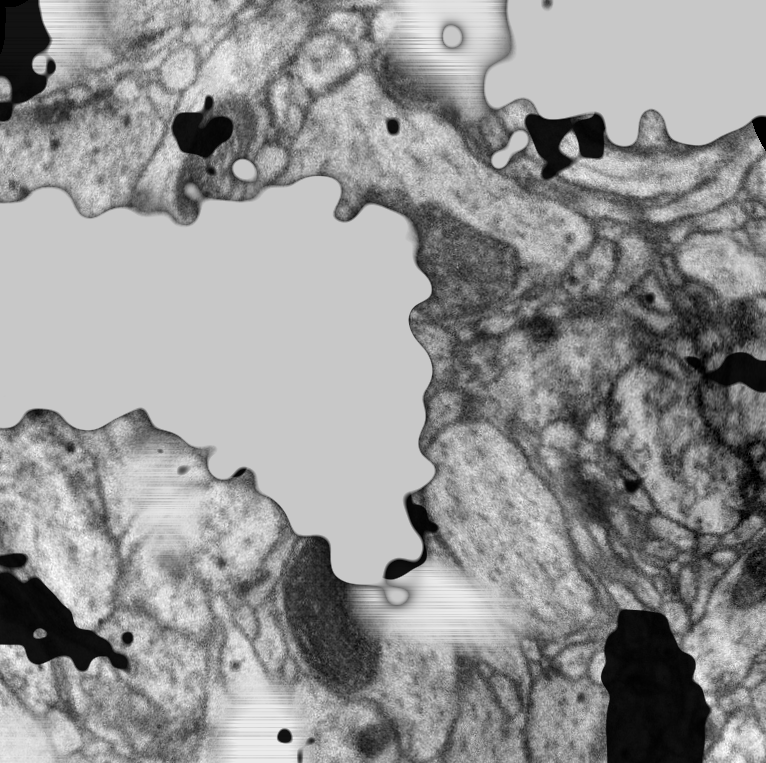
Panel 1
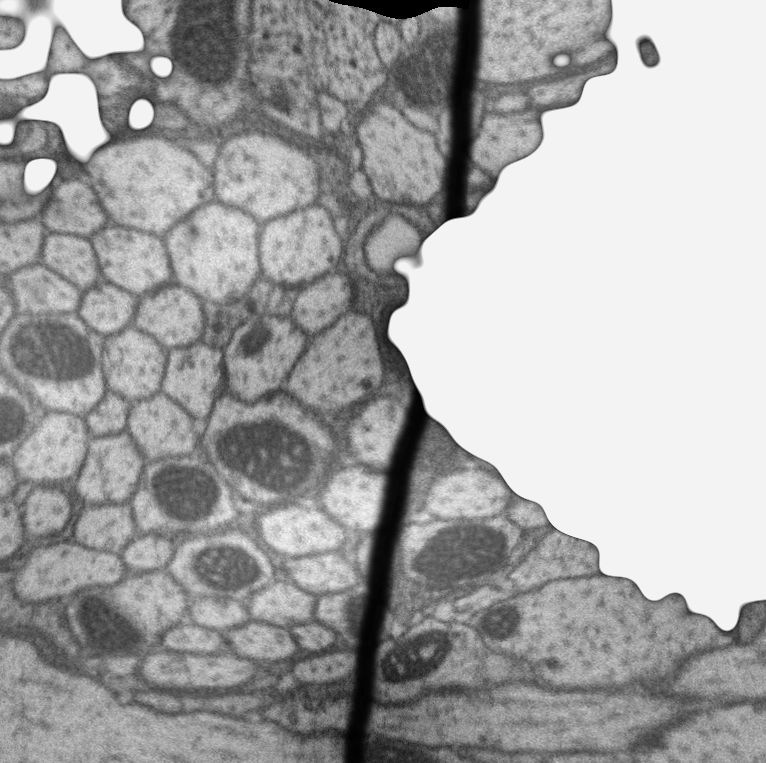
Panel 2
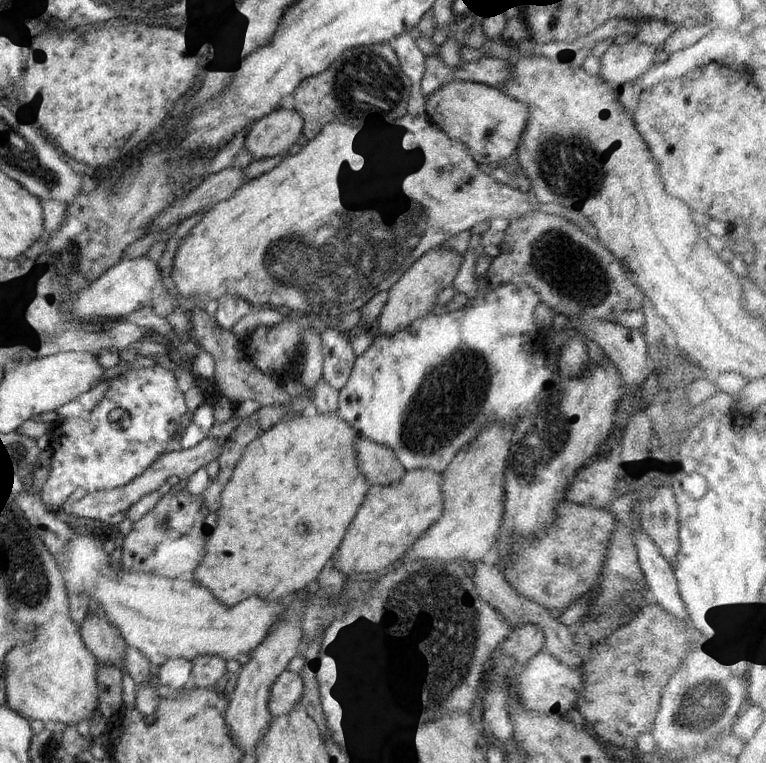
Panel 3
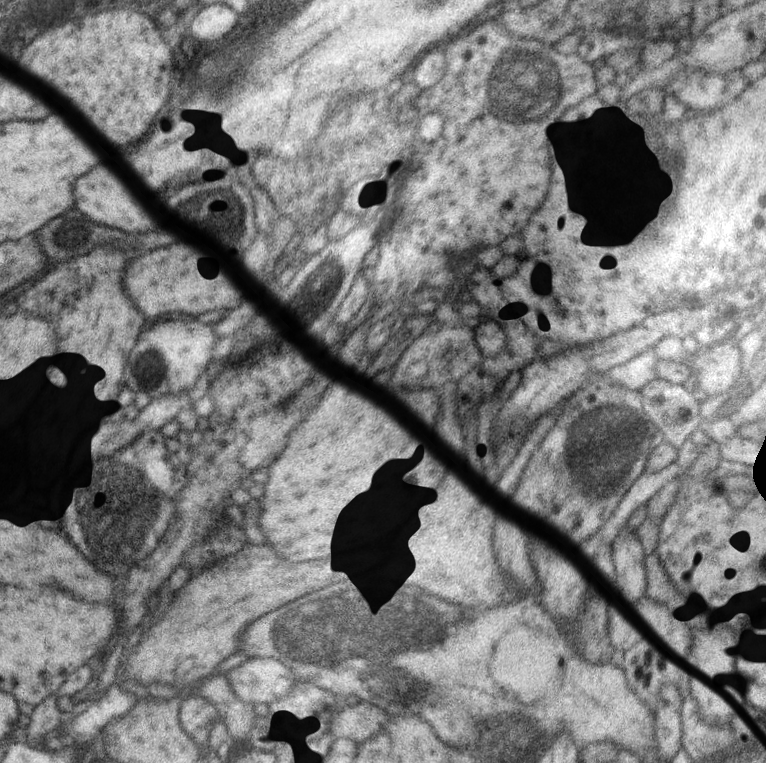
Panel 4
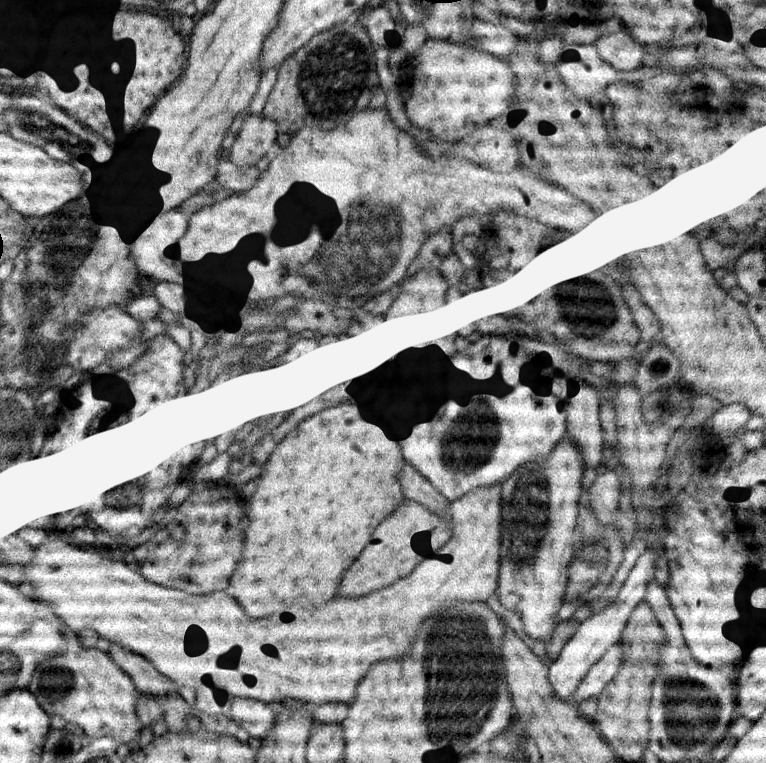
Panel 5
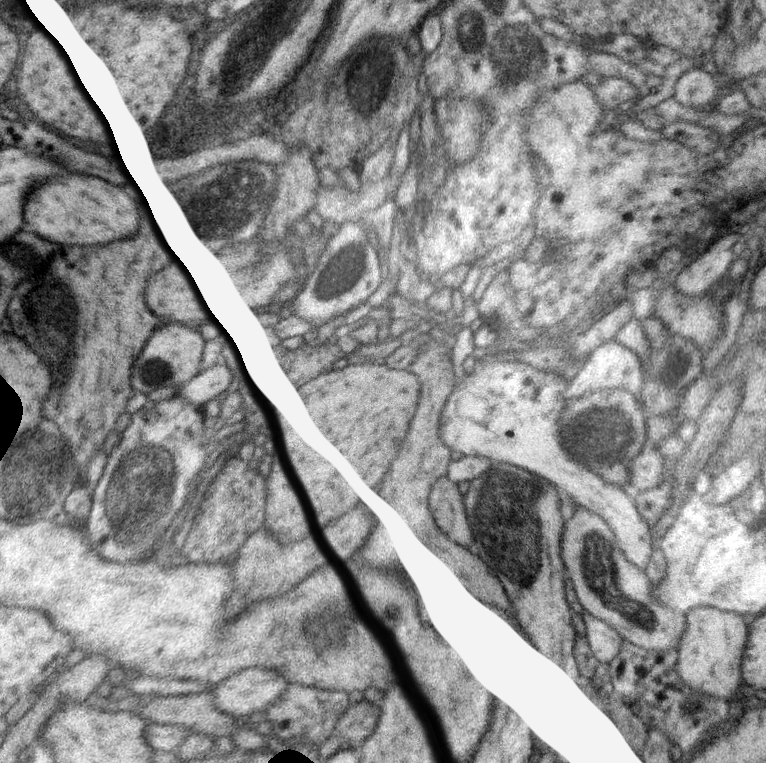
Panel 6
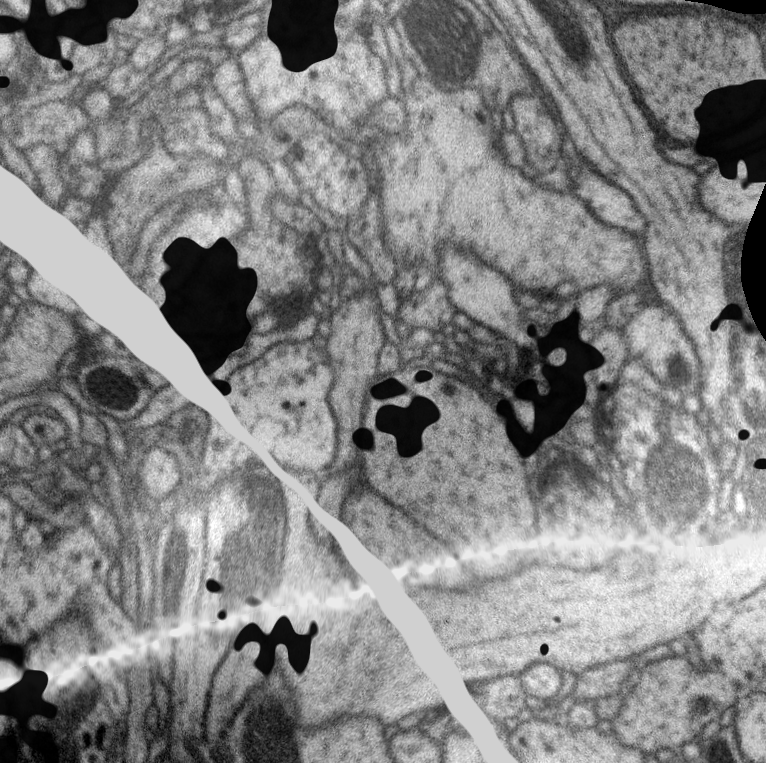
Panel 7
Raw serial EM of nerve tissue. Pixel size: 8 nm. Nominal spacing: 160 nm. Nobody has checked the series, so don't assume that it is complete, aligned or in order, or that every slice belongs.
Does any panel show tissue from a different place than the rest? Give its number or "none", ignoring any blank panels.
2

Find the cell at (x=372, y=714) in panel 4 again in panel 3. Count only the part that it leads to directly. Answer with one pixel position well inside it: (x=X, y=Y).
(x=287, y=692)

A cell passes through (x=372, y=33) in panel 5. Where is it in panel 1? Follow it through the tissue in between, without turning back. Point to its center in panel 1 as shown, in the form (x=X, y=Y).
(x=382, y=23)

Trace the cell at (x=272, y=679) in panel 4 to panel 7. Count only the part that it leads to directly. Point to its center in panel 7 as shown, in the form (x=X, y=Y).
(x=542, y=680)

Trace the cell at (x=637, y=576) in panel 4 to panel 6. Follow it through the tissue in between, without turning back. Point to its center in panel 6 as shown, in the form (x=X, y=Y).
(x=499, y=415)

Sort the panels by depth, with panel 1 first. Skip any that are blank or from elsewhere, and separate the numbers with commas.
1, 3, 5, 7, 6, 4

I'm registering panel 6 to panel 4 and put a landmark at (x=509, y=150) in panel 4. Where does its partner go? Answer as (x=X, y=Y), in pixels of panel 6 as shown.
(x=514, y=139)

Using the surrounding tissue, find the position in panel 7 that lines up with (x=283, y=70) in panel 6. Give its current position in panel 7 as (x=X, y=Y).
(x=532, y=37)

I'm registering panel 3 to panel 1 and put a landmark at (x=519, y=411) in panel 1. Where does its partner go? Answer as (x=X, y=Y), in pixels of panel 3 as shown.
(x=246, y=418)

